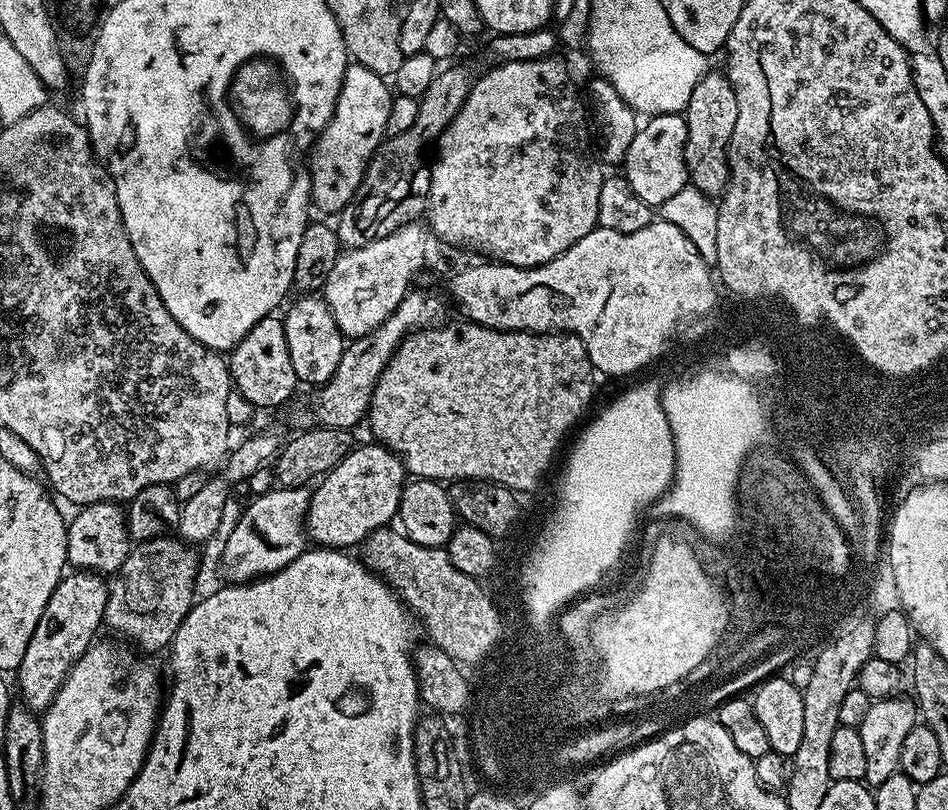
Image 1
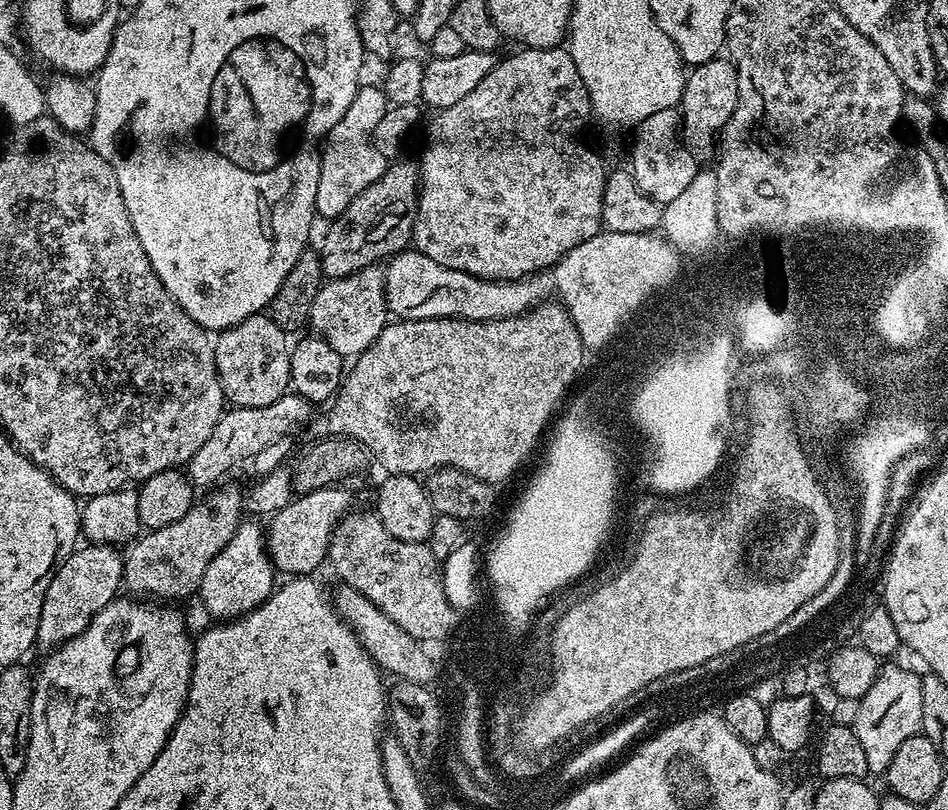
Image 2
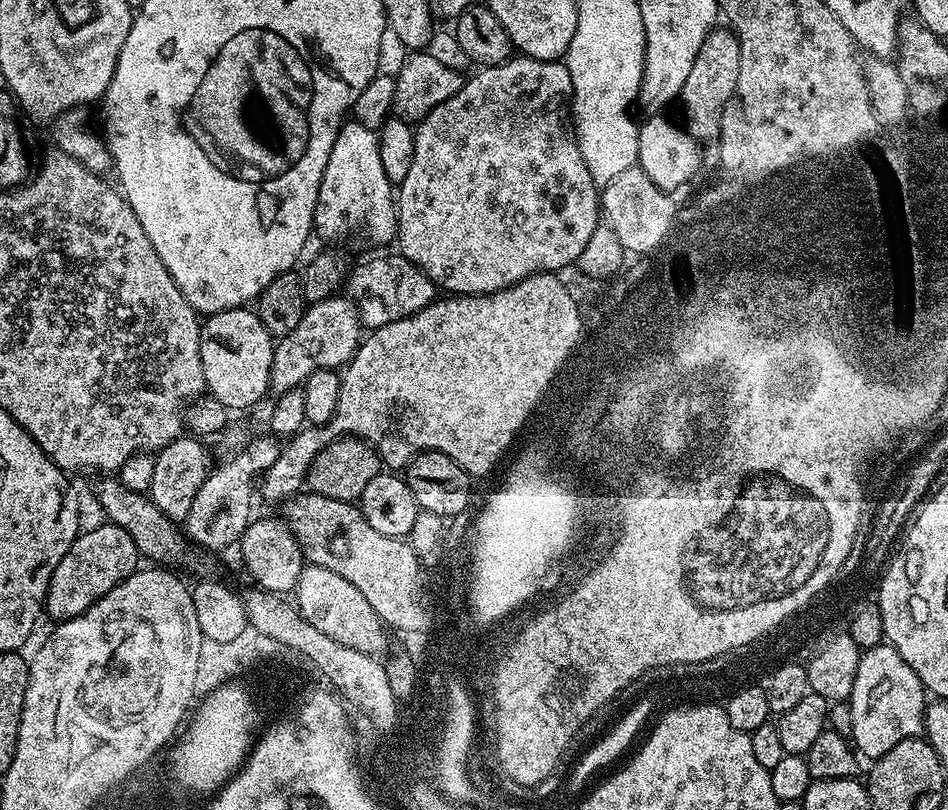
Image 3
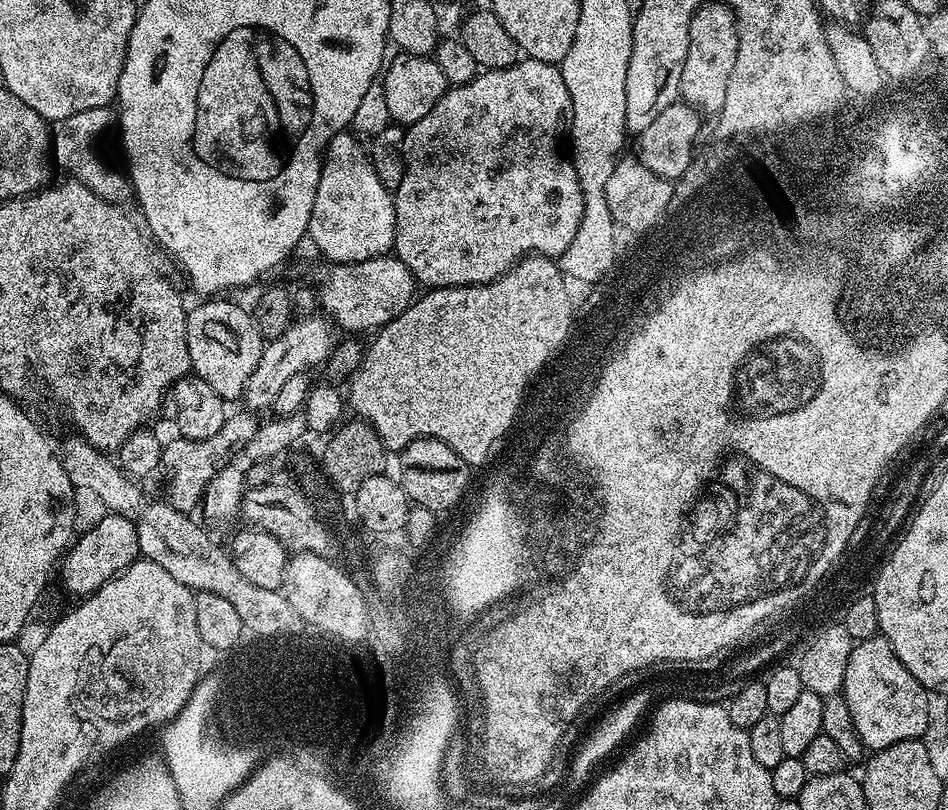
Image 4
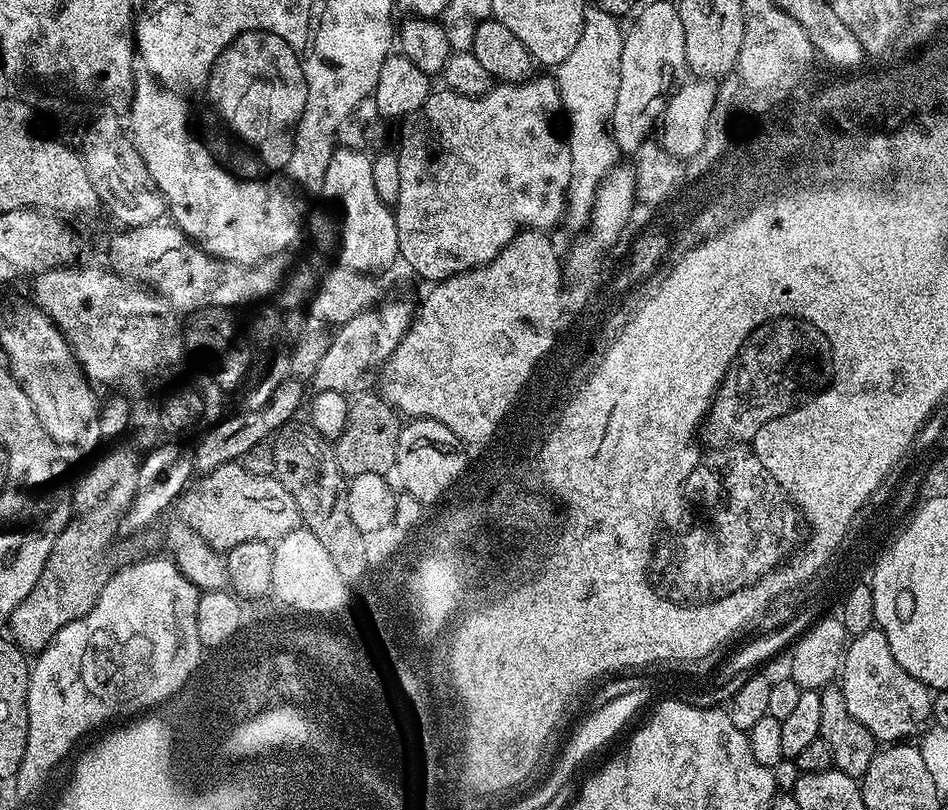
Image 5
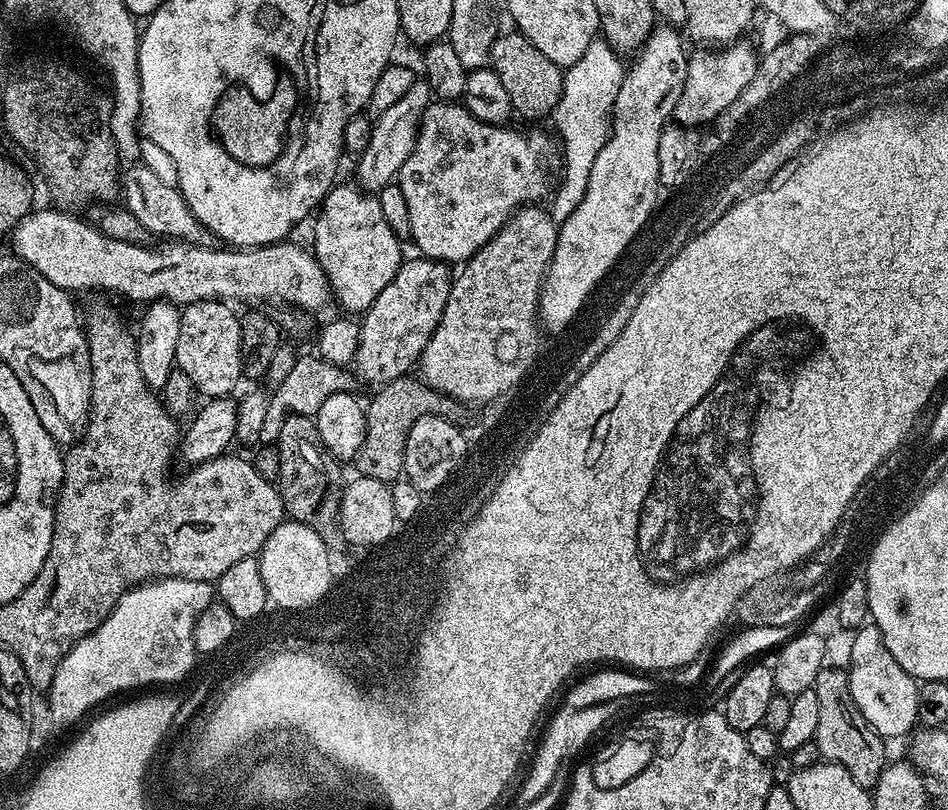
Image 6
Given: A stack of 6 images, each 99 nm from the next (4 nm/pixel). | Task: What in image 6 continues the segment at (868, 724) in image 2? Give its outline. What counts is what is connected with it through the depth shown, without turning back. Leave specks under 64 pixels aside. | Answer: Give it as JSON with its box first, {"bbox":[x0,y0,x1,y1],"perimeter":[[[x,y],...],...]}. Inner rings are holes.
{"bbox":[846,622,920,738],"perimeter":[[[869,622],[862,628],[857,628],[851,633],[850,643],[847,648],[849,660],[846,665],[850,694],[862,710],[866,722],[881,738],[888,736],[904,736],[912,727],[918,724],[918,694],[920,684],[898,662],[894,654],[886,650],[886,642],[882,638],[882,630]]]}

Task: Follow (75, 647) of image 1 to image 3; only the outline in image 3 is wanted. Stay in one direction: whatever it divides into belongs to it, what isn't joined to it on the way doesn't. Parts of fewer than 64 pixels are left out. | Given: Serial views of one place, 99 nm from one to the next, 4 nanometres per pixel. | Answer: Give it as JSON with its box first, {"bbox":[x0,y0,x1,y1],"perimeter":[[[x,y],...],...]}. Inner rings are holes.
{"bbox":[44,522,142,621],"perimeter":[[[103,522],[97,528],[81,531],[76,541],[66,550],[62,562],[54,570],[50,578],[48,594],[44,598],[44,608],[53,616],[53,621],[69,620],[82,614],[98,598],[102,598],[114,586],[118,586],[137,571],[142,557],[140,551],[134,546],[134,538],[122,530],[122,526],[111,522]]]}

